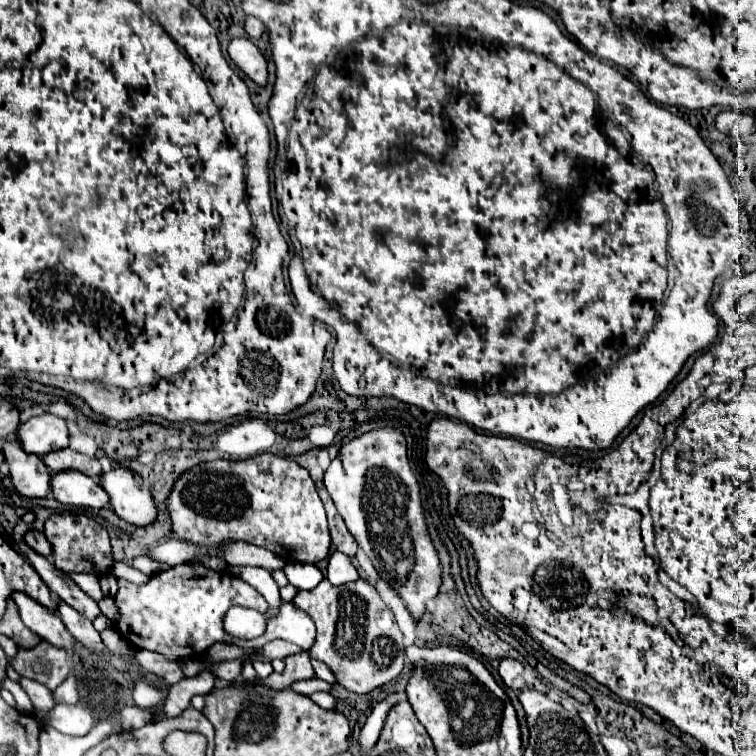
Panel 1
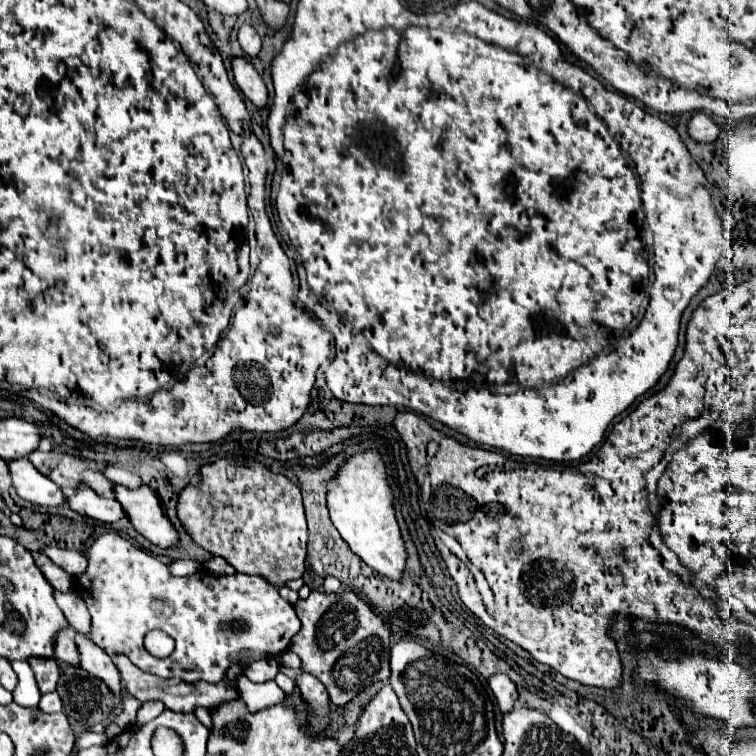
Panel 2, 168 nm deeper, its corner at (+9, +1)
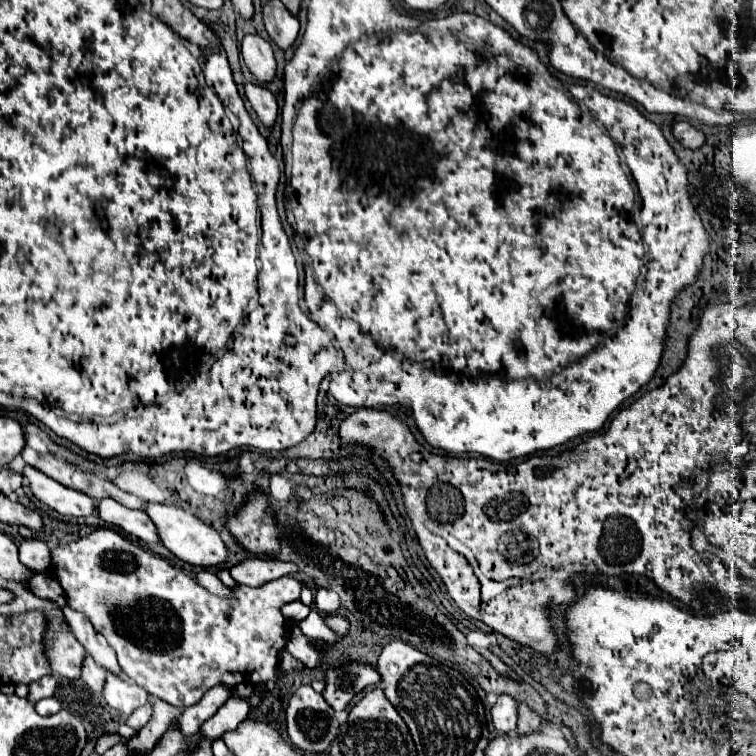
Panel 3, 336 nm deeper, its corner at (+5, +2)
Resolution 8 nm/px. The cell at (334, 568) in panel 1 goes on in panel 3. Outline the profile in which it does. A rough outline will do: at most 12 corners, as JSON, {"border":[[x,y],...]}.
{"border":[[319,588],[315,592],[315,608],[329,616],[339,610],[339,596]]}

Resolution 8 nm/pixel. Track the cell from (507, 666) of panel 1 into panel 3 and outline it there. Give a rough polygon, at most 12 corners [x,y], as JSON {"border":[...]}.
{"border":[[507,694],[491,708],[497,734],[511,734],[517,724],[517,702]]}

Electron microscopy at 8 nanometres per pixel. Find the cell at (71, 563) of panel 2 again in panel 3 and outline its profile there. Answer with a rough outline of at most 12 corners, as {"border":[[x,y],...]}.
{"border":[[39,540],[19,544],[19,560],[49,570],[49,548]]}

